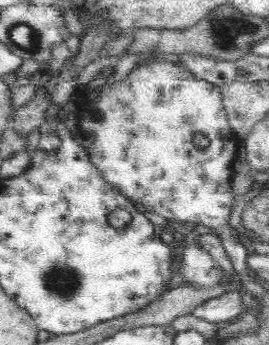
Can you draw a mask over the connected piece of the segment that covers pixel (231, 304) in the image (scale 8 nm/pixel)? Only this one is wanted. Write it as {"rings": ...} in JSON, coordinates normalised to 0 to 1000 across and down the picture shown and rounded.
{"rings":[[[862,838],[818,861],[751,875],[710,907],[736,922],[766,922],[773,933],[862,928],[866,919],[892,913],[911,899],[929,864],[933,858],[922,852]]]}

